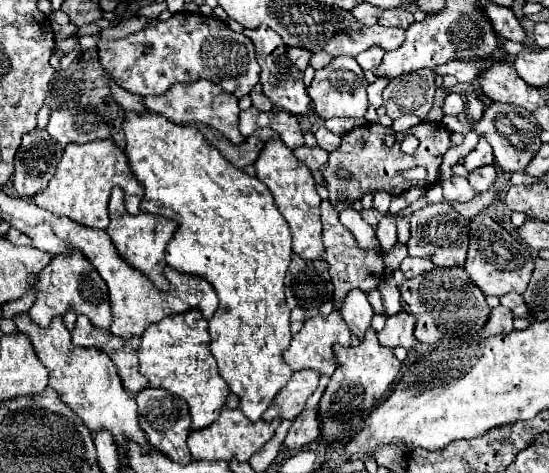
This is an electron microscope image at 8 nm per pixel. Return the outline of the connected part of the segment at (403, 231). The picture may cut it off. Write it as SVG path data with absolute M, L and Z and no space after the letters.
M400 217L396 221L396 229L398 229L398 241L408 243L408 239L410 239L410 217Z

